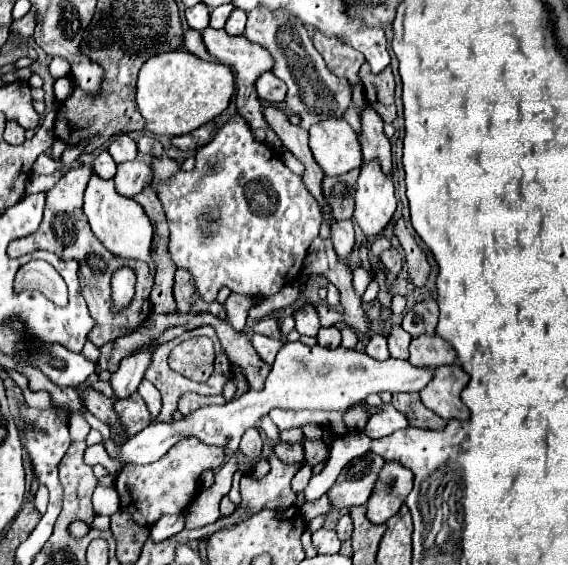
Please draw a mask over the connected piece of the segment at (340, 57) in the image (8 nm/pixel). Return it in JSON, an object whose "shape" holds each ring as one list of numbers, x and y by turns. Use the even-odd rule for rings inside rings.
{"shape":[[315,31,313,35,315,49,323,55,329,71,337,77,345,77,351,85,359,85,359,67,363,63,363,55,353,47,347,47,341,39,331,39,323,35,323,31]]}

